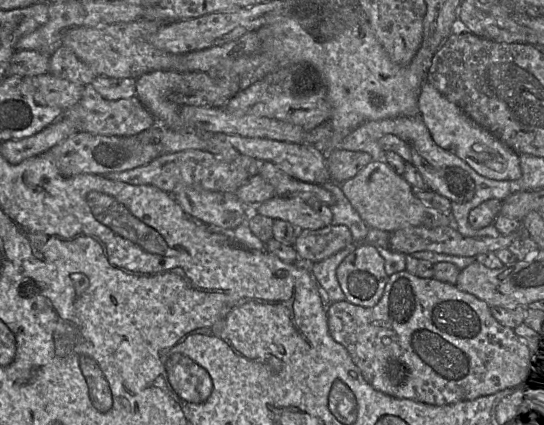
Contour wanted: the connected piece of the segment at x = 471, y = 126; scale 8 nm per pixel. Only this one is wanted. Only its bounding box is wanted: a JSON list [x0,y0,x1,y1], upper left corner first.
[418,81,521,181]

